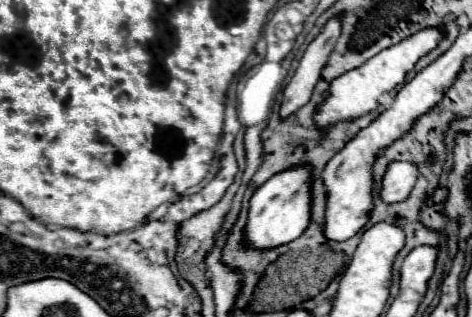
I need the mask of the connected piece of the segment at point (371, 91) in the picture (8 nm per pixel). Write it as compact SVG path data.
M422 29L416 35L404 39L402 43L392 45L392 47L380 51L372 59L368 59L362 67L352 69L352 71L344 73L342 77L334 79L332 85L330 85L330 95L326 97L326 101L316 111L316 123L322 129L328 129L330 125L334 125L338 121L356 119L360 115L366 115L366 113L374 111L378 107L378 97L388 93L388 91L392 91L396 85L400 85L404 81L406 73L412 71L414 63L422 55L432 51L438 45L440 39L442 39L442 33L438 29Z

